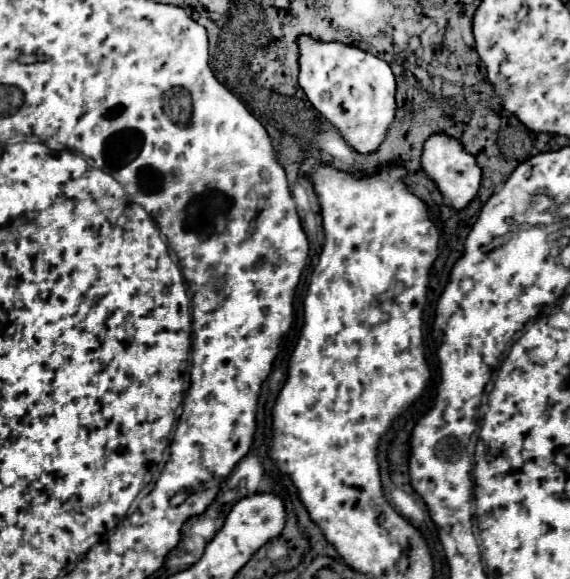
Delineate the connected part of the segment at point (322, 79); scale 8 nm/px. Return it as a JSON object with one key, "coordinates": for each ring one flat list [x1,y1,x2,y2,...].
{"coordinates":[[309,34,297,36,299,86,315,110,319,110,361,154,375,152,395,116,395,76,389,64,357,46,321,42]]}

